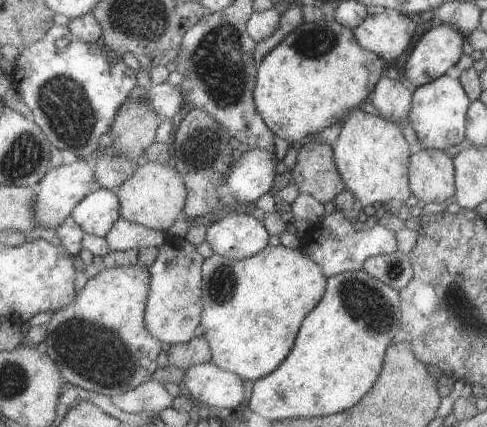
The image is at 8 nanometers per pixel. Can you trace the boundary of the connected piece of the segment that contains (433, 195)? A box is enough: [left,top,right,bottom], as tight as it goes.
[407,150,454,205]

